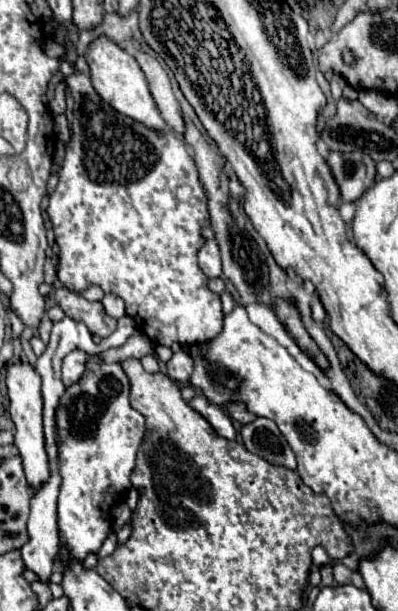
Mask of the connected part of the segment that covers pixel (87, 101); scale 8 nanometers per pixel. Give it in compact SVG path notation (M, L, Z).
M77 71L71 77L67 77L67 111L65 113L67 113L67 119L71 123L71 139L67 143L67 155L63 159L59 183L57 183L55 191L49 195L49 205L47 205L47 215L53 221L55 241L61 249L59 251L59 269L57 269L59 281L67 289L77 291L77 293L89 289L91 285L99 285L105 293L119 295L125 301L127 315L135 321L135 327L141 333L145 333L157 345L171 347L173 343L193 345L193 343L211 341L213 337L217 337L217 333L221 333L221 325L223 325L221 299L219 299L217 293L209 291L209 287L207 287L209 279L205 277L205 273L197 265L197 249L201 249L201 245L205 245L205 237L201 235L201 229L211 227L209 209L207 209L209 199L207 199L207 193L205 193L199 177L197 177L197 167L193 165L193 157L185 149L185 141L177 139L171 131L157 133L155 129L149 129L149 127L141 125L139 121L133 121L131 117L117 113L109 103L101 101L101 97L97 95L97 91L91 85L89 75L77 73Z

